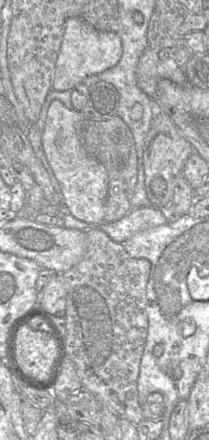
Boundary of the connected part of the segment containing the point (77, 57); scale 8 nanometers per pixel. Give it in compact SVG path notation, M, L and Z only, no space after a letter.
M70 17L64 24L63 39L52 75L52 90L71 91L86 77L99 75L114 67L121 56L122 41L117 33L97 30L80 18Z

